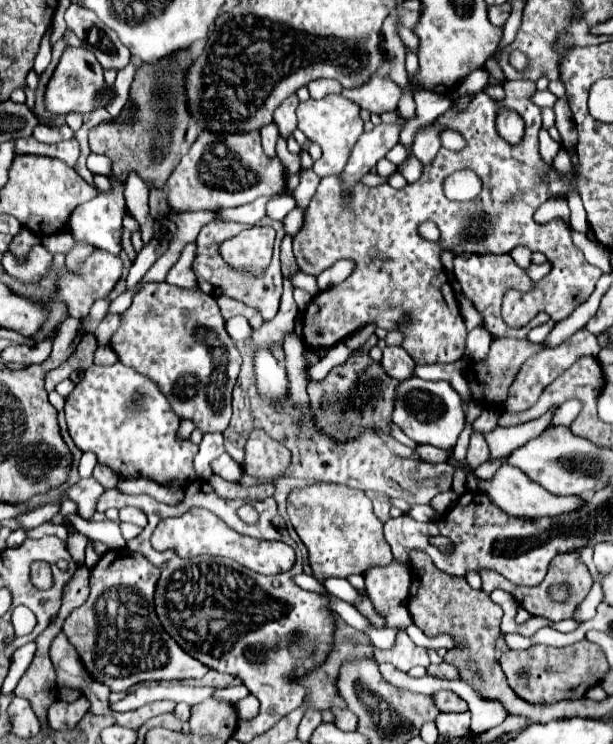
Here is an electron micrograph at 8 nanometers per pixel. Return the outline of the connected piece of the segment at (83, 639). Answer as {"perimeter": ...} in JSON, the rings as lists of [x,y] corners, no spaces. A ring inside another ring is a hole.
{"perimeter":[[[117,549],[107,551],[99,563],[91,569],[91,595],[85,605],[75,609],[67,619],[65,619],[65,635],[69,643],[77,649],[81,655],[87,671],[91,677],[97,681],[105,683],[111,691],[127,691],[131,685],[141,683],[141,681],[173,681],[173,679],[201,679],[209,667],[185,653],[177,641],[163,629],[161,621],[157,619],[155,613],[155,587],[159,581],[163,567],[151,565],[141,553],[133,553],[129,549]],[[105,591],[105,617],[101,611],[101,599]]]}

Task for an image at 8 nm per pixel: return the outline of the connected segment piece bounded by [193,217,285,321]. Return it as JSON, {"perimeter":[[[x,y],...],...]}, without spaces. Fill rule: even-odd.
{"perimeter":[[[263,217],[259,221],[259,225],[269,225],[273,229],[277,229],[277,239],[275,239],[275,251],[273,251],[273,261],[269,263],[269,267],[261,273],[261,275],[251,275],[249,271],[245,269],[235,269],[231,265],[227,265],[223,261],[223,257],[219,255],[219,245],[225,241],[225,239],[231,239],[233,235],[237,235],[237,231],[245,229],[247,225],[243,223],[233,223],[233,221],[227,221],[227,223],[221,223],[221,221],[211,221],[207,223],[199,237],[197,237],[197,257],[193,261],[193,271],[197,275],[197,285],[203,293],[209,293],[213,297],[219,297],[219,295],[227,295],[231,299],[237,299],[245,305],[255,305],[255,309],[261,313],[261,317],[265,321],[273,319],[277,309],[279,309],[279,299],[281,299],[281,289],[283,289],[283,277],[281,277],[281,263],[279,263],[279,245],[281,245],[281,239],[283,239],[283,223],[281,221],[273,221],[269,217]]]}

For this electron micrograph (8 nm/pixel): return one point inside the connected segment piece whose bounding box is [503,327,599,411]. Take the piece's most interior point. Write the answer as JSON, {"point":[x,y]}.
{"point":[539,371]}

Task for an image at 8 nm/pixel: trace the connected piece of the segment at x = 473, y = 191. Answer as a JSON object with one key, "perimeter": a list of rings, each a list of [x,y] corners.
{"perimeter":[[[457,171],[446,177],[443,182],[443,191],[451,201],[469,201],[479,195],[481,191],[481,177],[475,171]]]}

